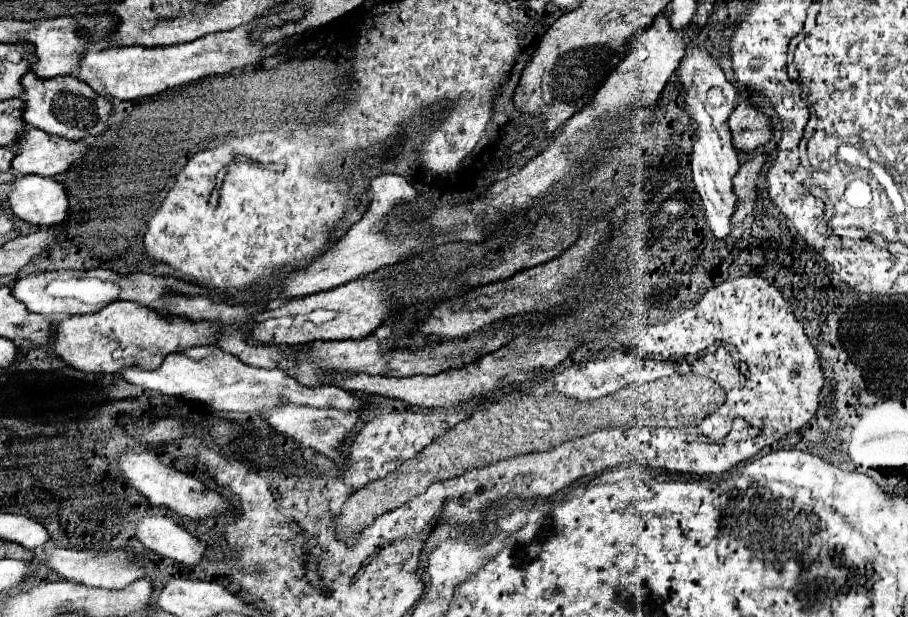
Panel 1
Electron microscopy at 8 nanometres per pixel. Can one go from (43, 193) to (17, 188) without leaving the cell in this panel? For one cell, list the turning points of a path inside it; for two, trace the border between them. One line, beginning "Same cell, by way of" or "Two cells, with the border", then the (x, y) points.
Same cell, by way of (30, 188)

